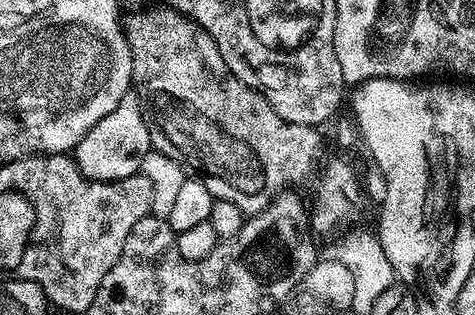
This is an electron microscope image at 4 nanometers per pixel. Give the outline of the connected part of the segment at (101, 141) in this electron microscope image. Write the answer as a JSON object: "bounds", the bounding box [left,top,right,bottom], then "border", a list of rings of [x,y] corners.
{"bounds":[75,91,151,180],"border":[[[129,91],[126,96],[119,98],[119,106],[107,114],[107,118],[99,118],[91,130],[77,143],[75,159],[79,170],[89,180],[126,180],[129,176],[136,176],[140,173],[141,164],[147,158],[151,150],[149,143],[149,122],[143,111],[141,97],[136,91]]]}

